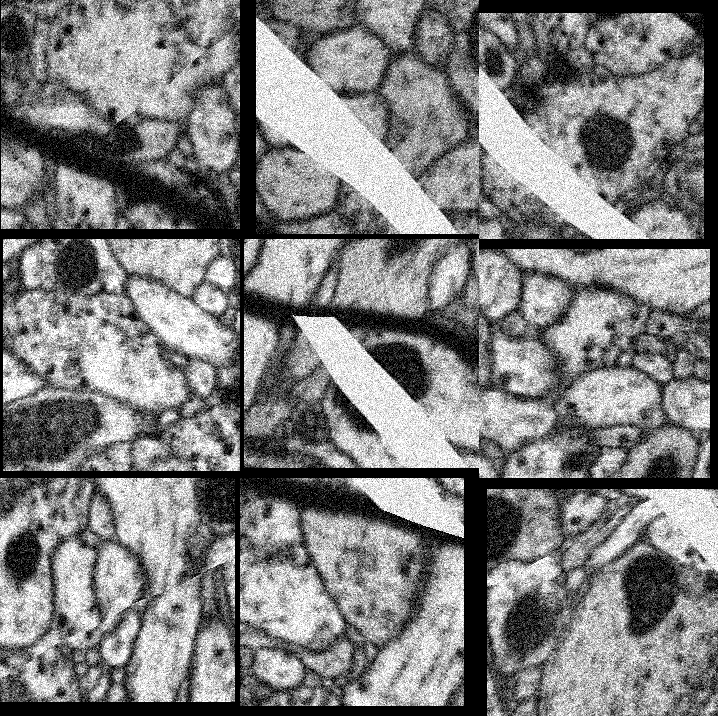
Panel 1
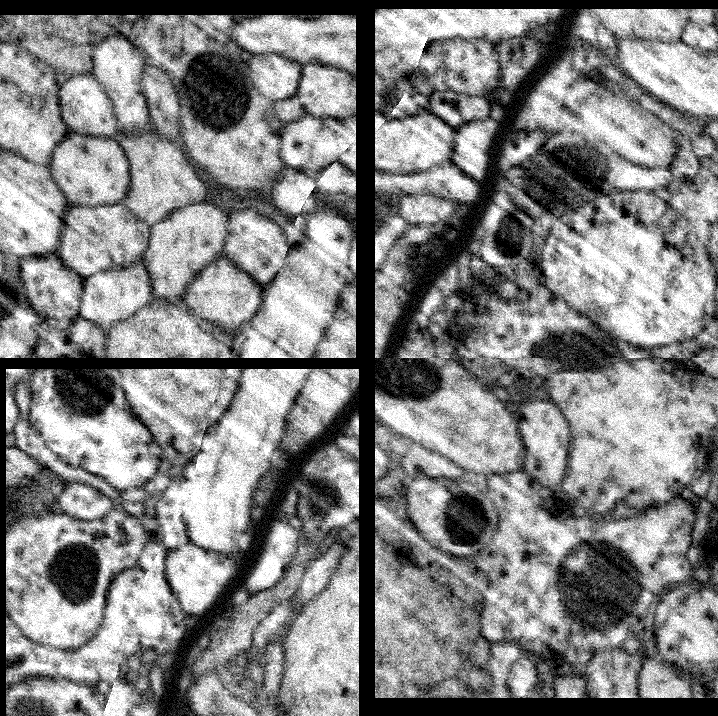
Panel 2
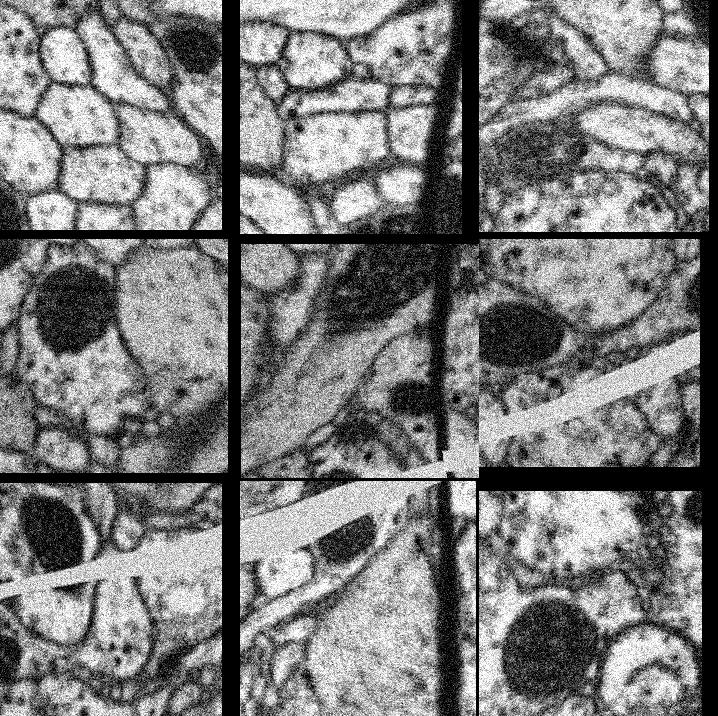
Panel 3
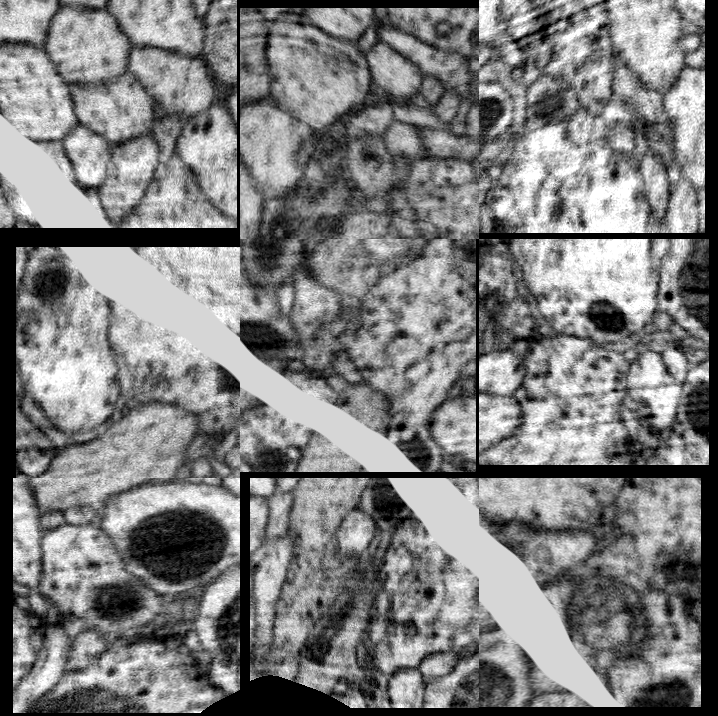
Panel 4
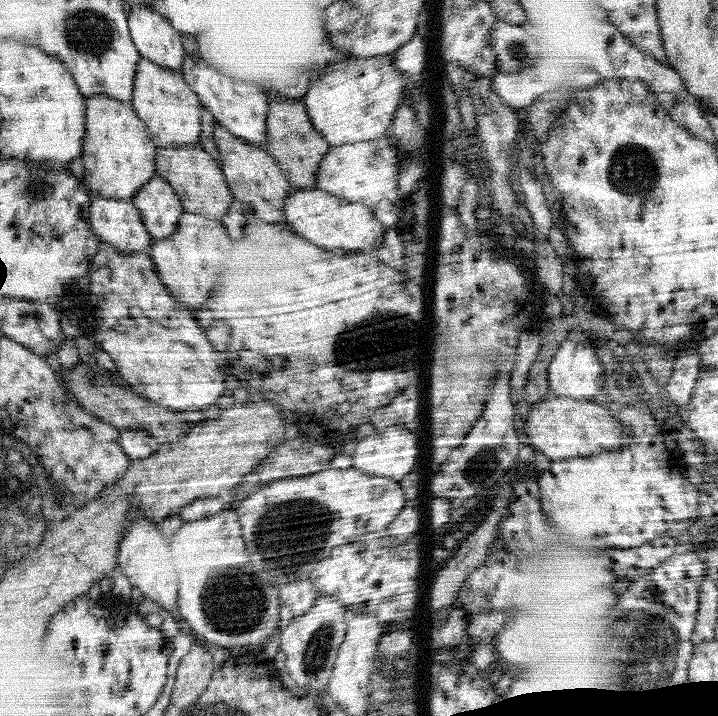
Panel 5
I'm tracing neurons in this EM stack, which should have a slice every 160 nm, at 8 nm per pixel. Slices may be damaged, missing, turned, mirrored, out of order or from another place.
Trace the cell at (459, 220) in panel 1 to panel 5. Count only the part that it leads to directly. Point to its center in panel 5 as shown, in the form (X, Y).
(314, 214)

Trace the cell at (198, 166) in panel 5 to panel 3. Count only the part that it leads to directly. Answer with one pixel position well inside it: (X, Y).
(107, 175)

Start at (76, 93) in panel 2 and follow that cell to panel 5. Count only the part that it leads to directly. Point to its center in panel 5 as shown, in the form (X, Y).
(154, 38)

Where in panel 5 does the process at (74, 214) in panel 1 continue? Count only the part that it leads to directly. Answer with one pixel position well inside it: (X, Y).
(575, 371)

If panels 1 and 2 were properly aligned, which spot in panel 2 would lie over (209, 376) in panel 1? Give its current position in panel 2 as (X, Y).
(686, 124)

